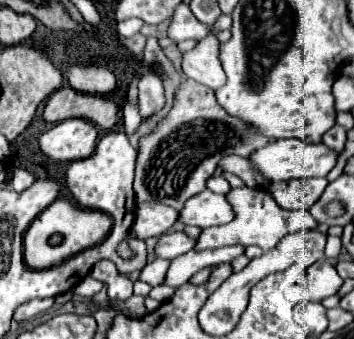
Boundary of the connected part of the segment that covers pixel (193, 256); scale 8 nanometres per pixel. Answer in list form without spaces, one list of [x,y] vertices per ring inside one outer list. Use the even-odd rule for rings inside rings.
[[[228,246],[228,248],[204,250],[204,252],[190,250],[170,262],[164,284],[178,288],[178,286],[186,284],[198,270],[202,270],[206,266],[214,266],[214,264],[232,262],[236,256],[242,256],[242,254],[244,254],[244,246]]]

